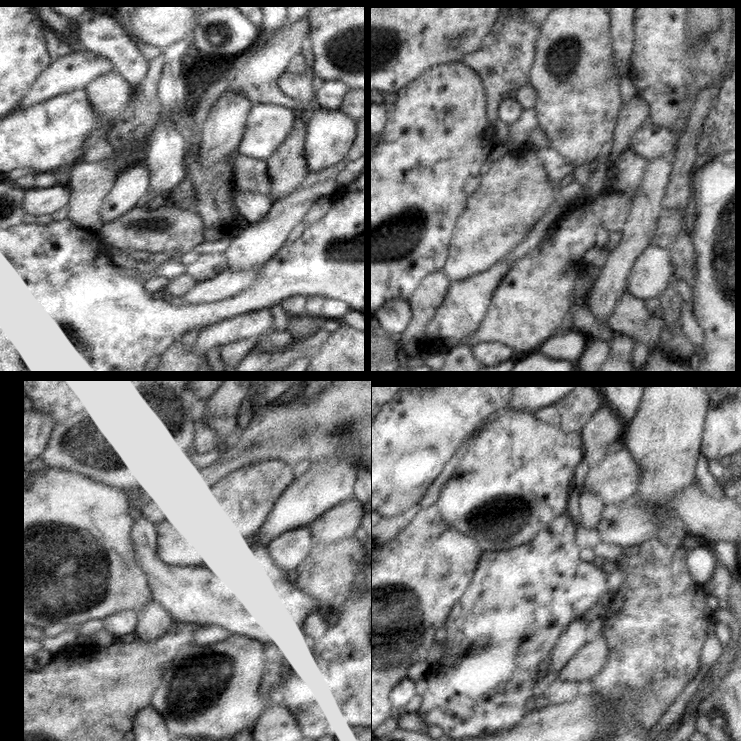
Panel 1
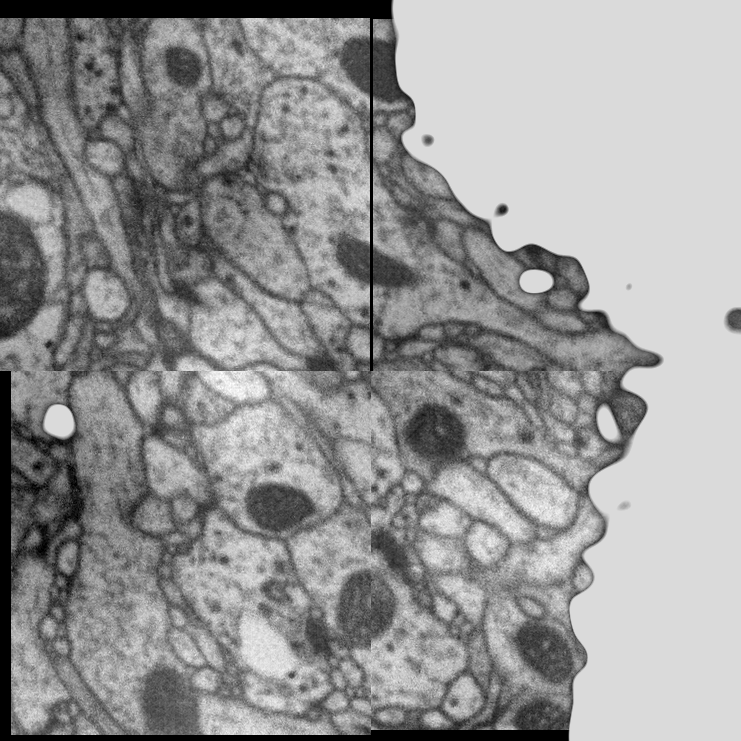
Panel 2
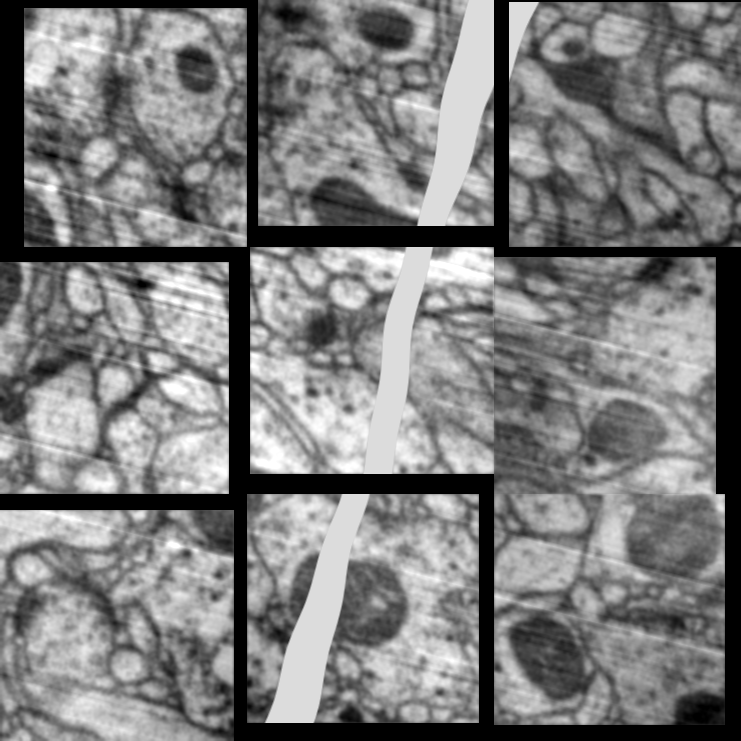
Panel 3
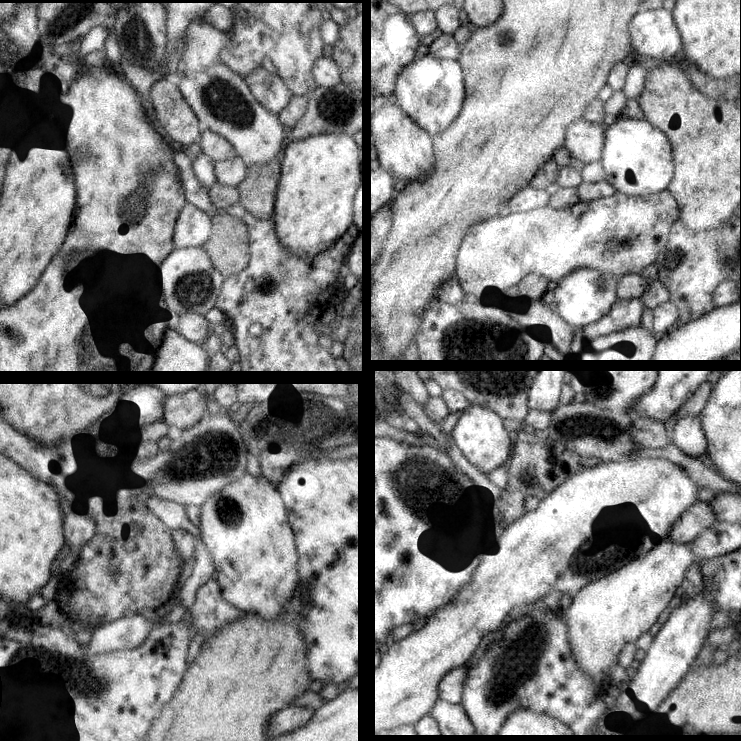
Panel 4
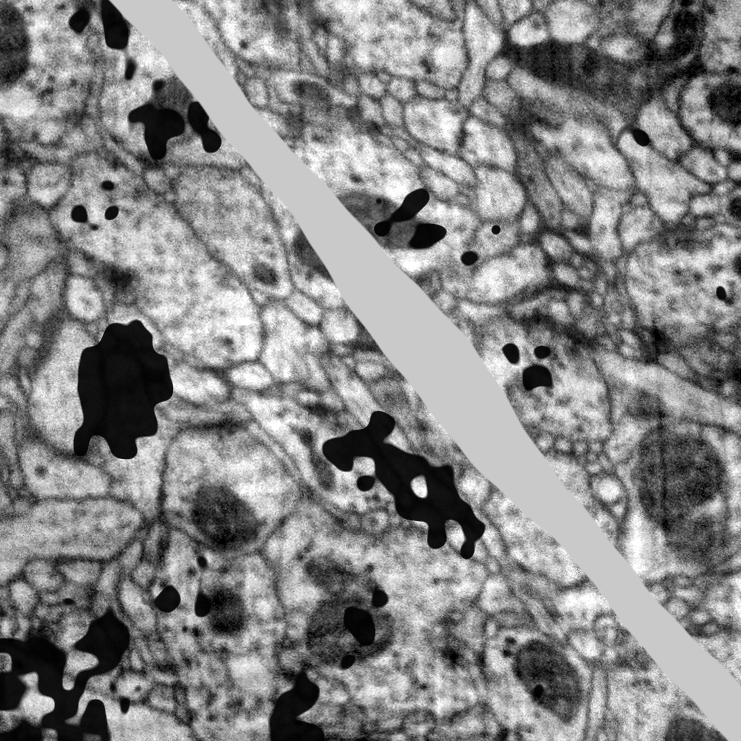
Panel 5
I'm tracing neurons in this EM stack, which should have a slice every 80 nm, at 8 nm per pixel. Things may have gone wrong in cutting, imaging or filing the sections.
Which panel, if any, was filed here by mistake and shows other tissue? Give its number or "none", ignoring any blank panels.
4

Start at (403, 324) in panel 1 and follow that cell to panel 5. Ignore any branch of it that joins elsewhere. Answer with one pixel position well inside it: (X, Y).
(344, 327)

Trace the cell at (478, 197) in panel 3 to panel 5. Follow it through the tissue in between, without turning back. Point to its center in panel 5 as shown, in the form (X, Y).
(460, 171)

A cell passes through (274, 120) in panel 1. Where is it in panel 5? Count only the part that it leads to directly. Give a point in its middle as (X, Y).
(484, 144)

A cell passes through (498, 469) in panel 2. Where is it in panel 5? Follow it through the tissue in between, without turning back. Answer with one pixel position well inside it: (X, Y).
(537, 542)

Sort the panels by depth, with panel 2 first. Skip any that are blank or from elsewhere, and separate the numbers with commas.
2, 1, 3, 5

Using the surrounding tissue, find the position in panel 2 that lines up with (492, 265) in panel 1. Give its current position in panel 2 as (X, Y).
(258, 285)

